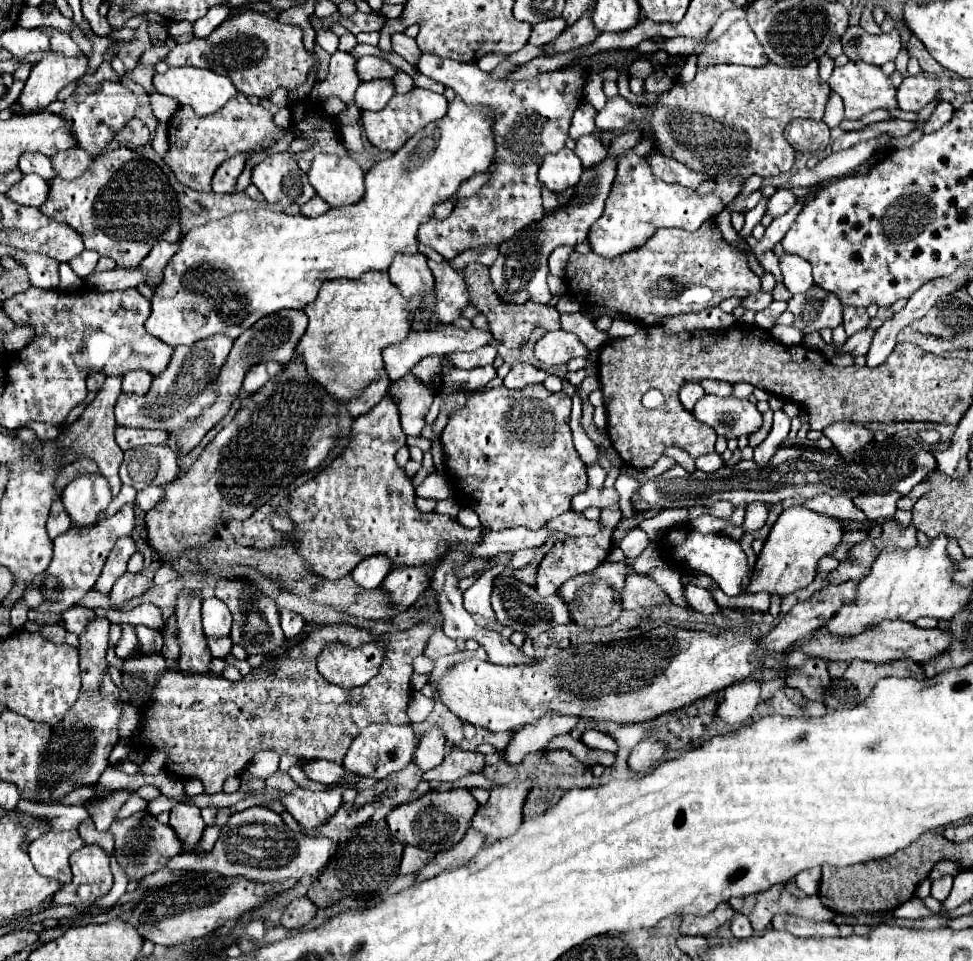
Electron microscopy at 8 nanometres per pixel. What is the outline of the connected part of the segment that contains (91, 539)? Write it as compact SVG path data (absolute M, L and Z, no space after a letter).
M136 503L124 505L114 517L108 517L106 521L86 527L86 529L70 529L64 535L58 535L54 539L54 557L48 569L34 579L32 585L28 585L22 593L20 603L24 603L28 609L40 611L40 613L62 613L68 607L76 605L94 585L96 579L104 567L104 561L108 553L112 551L114 543L122 535L130 535L136 523L134 513Z

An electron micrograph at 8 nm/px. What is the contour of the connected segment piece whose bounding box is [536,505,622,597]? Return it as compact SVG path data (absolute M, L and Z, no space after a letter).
M612 505L608 509L602 509L602 515L606 515L606 521L602 521L602 531L598 535L580 535L580 537L568 537L566 541L560 541L560 543L554 543L554 547L544 555L542 563L538 565L538 581L536 581L536 591L540 595L552 595L560 589L560 585L576 575L584 575L584 573L590 573L592 569L596 569L610 553L610 547L612 547L612 533L616 529L616 525L620 523L622 519L622 513L620 513L620 507L618 505Z

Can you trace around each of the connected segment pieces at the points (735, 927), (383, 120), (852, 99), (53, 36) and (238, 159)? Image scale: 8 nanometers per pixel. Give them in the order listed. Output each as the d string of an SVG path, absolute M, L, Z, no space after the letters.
M736 913L736 915L734 915L734 919L732 919L732 923L730 923L730 931L732 931L732 935L738 937L738 939L744 939L744 937L748 937L748 935L754 933L750 919L748 919L746 915L742 915L742 913Z
M414 87L406 95L394 95L388 101L388 105L380 111L362 111L362 123L364 123L366 137L374 147L378 147L380 151L396 153L424 125L428 125L430 121L442 119L446 115L446 107L448 107L448 101L446 101L444 95L438 95L438 93L428 91L428 89Z
M848 61L844 67L836 67L830 77L830 87L834 93L838 93L844 101L844 119L862 119L864 115L876 111L876 109L898 109L896 101L896 87L892 85L892 77L882 71L878 65L868 65L864 61Z
M38 27L40 31L44 31L48 37L50 37L50 45L56 47L58 51L62 51L64 55L80 55L78 51L78 45L74 45L72 37L64 31L58 31L54 27Z
M246 155L232 157L232 161L224 161L220 169L216 171L216 177L212 179L212 189L216 193L234 193L236 191L236 181L246 165Z

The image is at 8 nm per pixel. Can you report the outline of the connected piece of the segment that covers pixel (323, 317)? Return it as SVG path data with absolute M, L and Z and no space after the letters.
M368 271L360 279L324 281L318 291L316 301L312 305L308 303L304 309L310 323L306 327L306 333L298 341L296 355L300 355L304 359L308 373L316 381L320 381L320 385L324 385L328 389L328 393L332 393L340 403L346 403L360 389L364 389L364 385L368 385L368 381L372 381L372 377L376 377L376 369L384 367L382 349L396 341L404 341L404 337L410 333L410 329L412 329L410 313L416 311L420 307L420 303L422 303L420 293L406 299L404 295L400 295L400 289L390 281L388 273L384 273L384 271Z

